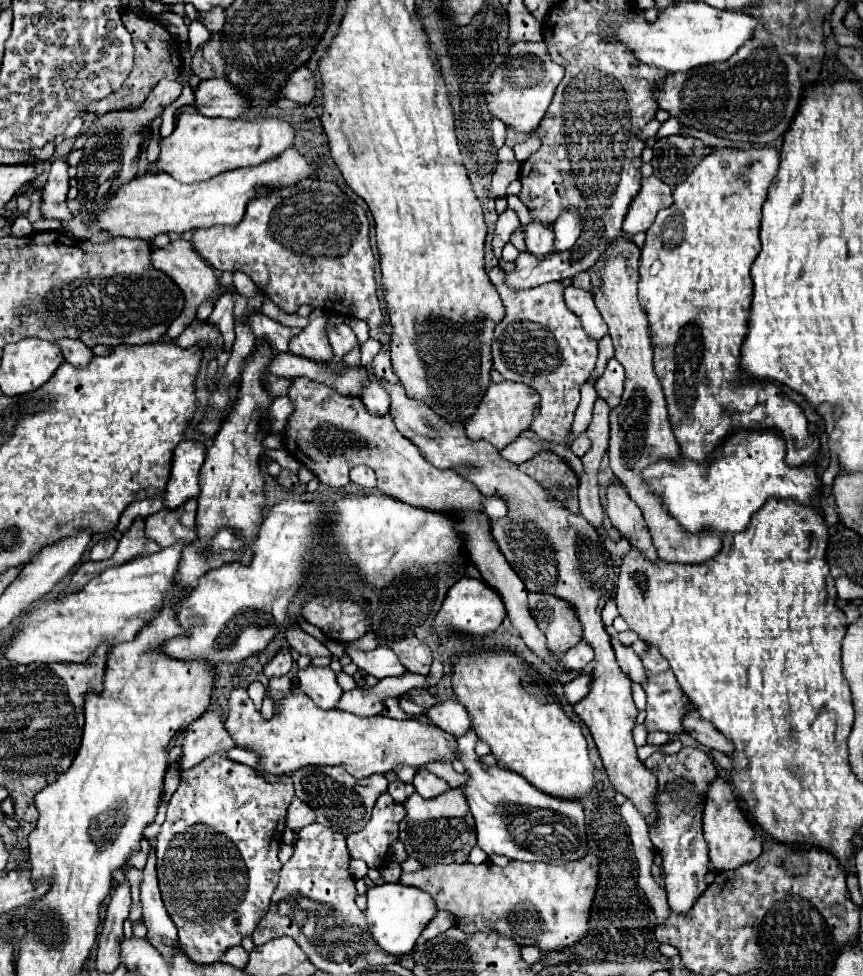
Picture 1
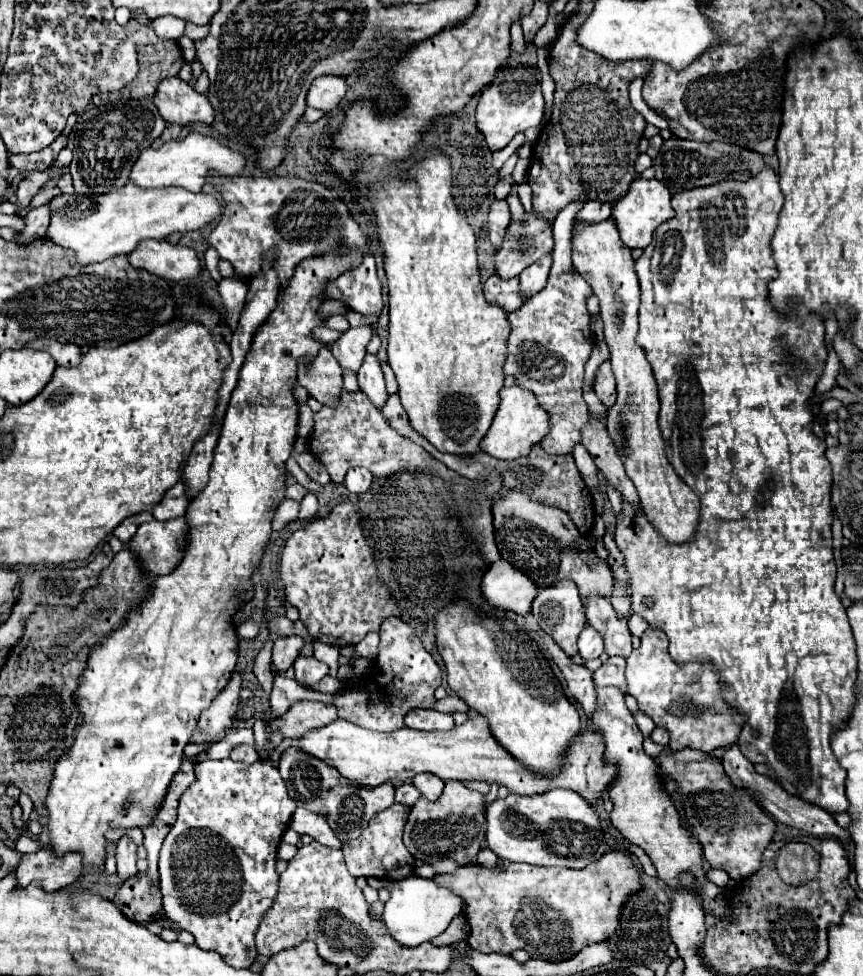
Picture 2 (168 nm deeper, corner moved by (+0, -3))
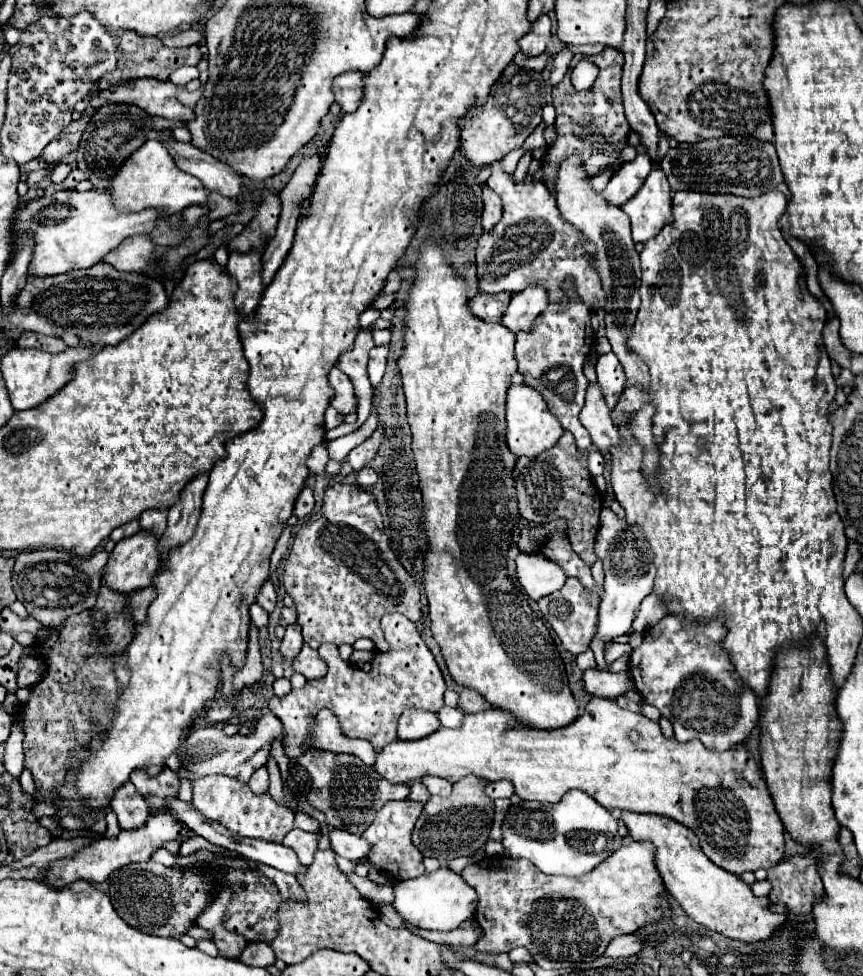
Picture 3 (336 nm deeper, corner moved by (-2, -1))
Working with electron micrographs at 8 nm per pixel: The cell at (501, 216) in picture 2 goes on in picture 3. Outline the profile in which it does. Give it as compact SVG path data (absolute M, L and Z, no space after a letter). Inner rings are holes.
M487 186L483 188L483 204L485 204L485 210L483 210L483 228L485 230L493 230L495 224L501 220L503 216L503 204L501 204L501 198L489 190Z

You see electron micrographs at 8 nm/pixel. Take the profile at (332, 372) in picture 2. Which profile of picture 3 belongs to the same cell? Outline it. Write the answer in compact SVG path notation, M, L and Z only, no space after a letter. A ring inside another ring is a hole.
M333 366L329 370L329 384L333 388L333 398L329 400L329 404L341 412L341 414L349 414L353 412L353 386L349 376L345 376L337 366Z

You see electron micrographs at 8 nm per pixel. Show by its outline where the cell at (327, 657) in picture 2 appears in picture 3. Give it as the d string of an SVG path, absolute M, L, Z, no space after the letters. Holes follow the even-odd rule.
M385 614L381 618L381 630L389 644L389 650L375 654L373 666L367 674L341 660L338 646L323 644L319 646L319 656L329 666L325 678L311 680L301 690L291 690L289 696L273 696L269 700L271 712L285 726L283 748L289 758L301 756L305 748L311 748L307 742L309 722L321 708L329 708L339 718L345 736L365 738L373 742L375 748L381 748L381 744L397 738L397 720L407 708L421 708L429 712L439 712L443 708L443 692L447 686L433 654L421 640L415 624L403 614Z

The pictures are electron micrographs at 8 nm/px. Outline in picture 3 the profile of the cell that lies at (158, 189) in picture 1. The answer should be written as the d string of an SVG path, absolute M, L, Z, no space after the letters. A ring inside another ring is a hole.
M59 190L59 192L53 192L53 194L47 194L47 196L41 196L41 198L35 198L31 202L25 204L23 212L17 214L17 228L15 230L15 236L17 232L21 232L21 228L29 228L29 232L35 234L35 252L33 252L33 260L29 264L29 276L55 276L55 274L65 274L65 272L71 272L71 270L77 270L77 268L91 268L95 266L97 262L101 262L113 248L117 248L125 238L129 236L135 236L135 234L151 234L155 230L155 220L159 218L167 218L167 212L165 210L159 210L159 208L145 208L145 210L139 210L139 212L121 212L115 208L113 204L113 196L109 190L87 190L87 192L77 192L77 190Z

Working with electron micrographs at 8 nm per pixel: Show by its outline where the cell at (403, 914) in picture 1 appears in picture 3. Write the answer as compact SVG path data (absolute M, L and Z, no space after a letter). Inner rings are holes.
M441 866L435 872L425 872L417 878L397 882L393 886L393 894L393 908L403 918L403 922L425 930L453 930L461 922L473 918L477 906L475 890L469 884L465 884L465 880L459 874L451 872L445 866Z

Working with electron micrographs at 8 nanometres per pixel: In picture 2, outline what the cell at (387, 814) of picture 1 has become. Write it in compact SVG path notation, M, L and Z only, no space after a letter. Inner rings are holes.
M393 804L391 808L375 814L375 818L371 818L367 830L359 838L347 840L343 844L343 856L345 856L347 868L355 878L375 876L381 880L397 880L397 878L405 878L413 874L415 858L409 854L409 850L403 846L403 840L401 840L403 826L409 818L409 812L411 812L409 806L405 812L405 806Z

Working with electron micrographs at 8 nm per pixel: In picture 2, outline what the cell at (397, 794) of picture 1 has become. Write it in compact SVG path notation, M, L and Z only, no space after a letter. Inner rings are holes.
M405 782L397 788L397 794L395 794L395 802L399 804L407 804L407 806L413 806L417 800L419 800L419 790L411 784L411 782Z

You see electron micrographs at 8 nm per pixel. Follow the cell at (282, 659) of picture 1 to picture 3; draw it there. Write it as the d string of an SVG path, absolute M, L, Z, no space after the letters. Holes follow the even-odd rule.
M297 624L287 626L287 628L285 628L285 636L283 636L283 640L281 640L281 646L279 646L281 656L283 656L283 658L293 660L293 658L301 652L301 646L303 646L301 628L299 628Z

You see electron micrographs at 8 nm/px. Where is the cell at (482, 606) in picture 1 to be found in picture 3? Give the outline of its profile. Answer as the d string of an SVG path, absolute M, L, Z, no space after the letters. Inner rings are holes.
M519 554L515 558L515 580L519 582L519 590L535 602L545 594L559 590L565 584L565 578L565 572L545 556Z

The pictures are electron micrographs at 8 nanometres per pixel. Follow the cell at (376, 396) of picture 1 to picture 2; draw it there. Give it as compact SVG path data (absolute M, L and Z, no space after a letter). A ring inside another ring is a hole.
M367 354L359 372L357 372L357 380L361 386L361 392L365 392L369 396L369 400L381 408L387 400L387 392L385 392L385 380L383 380L383 370L379 364L379 358L375 354Z

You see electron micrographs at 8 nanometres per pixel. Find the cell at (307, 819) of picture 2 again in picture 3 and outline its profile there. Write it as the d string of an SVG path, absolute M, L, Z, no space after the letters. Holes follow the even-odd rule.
M335 828L335 830L329 830L327 836L331 840L331 848L343 858L361 860L361 858L365 858L365 852L369 852L369 846L365 844L365 838L355 836L351 832Z

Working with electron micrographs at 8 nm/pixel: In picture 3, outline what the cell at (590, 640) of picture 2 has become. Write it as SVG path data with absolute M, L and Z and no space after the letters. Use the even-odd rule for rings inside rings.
M607 506L601 510L601 524L595 542L595 552L605 564L605 584L603 584L605 596L601 600L597 630L593 638L611 642L617 636L629 634L631 622L635 618L641 600L653 590L653 576L655 576L653 552L649 552L649 544L645 544L641 530L637 526L625 524L625 520L619 520Z

